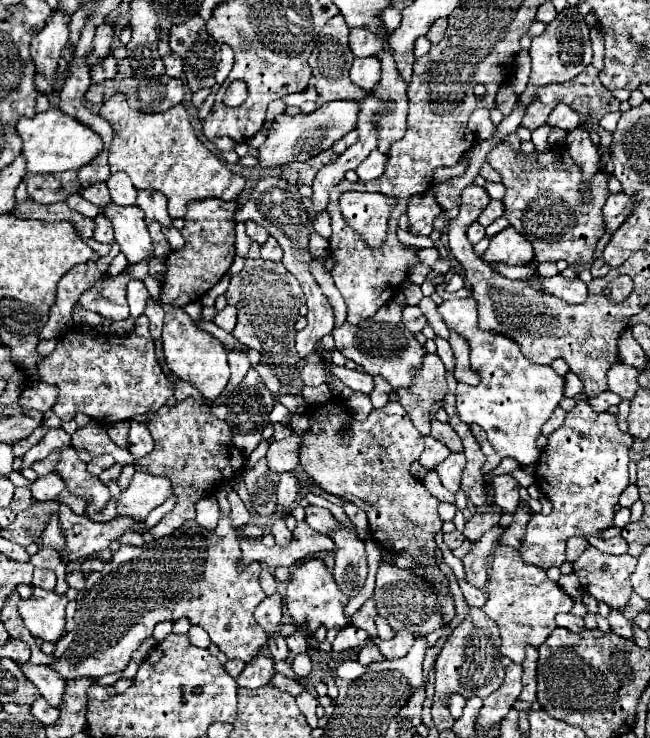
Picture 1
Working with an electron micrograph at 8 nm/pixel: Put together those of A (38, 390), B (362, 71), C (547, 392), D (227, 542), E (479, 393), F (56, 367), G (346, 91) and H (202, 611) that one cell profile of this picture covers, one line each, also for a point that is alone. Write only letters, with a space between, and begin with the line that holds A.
A
B
C E
D H
F
G

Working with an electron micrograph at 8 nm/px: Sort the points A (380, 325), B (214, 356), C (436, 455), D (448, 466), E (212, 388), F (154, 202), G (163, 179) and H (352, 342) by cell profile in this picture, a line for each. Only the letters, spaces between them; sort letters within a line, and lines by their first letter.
A H
B E
C
D
F
G

